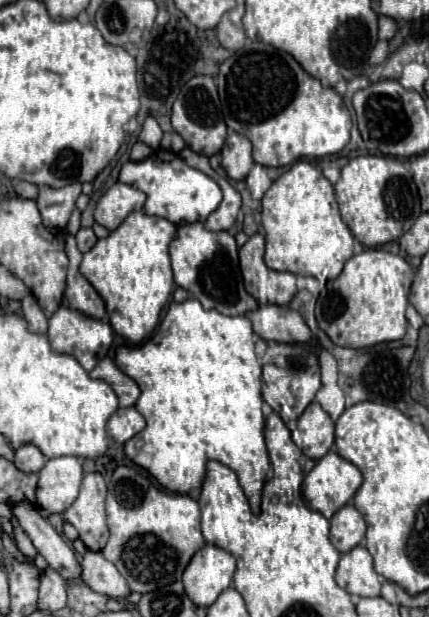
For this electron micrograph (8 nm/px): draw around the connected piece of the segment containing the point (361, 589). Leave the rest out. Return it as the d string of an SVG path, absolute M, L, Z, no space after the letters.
M358 545L340 557L336 569L336 583L352 595L378 597L384 577L372 567L372 555L366 547Z

